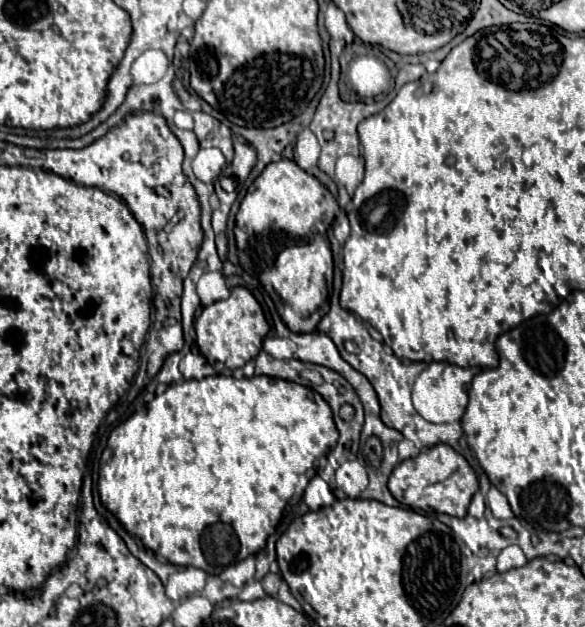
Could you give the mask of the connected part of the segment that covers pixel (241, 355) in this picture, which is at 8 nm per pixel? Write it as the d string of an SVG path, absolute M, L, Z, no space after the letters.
M235 287L231 289L229 299L217 301L201 311L201 315L195 321L195 331L201 353L210 365L219 363L219 368L214 368L219 373L224 368L234 370L243 367L247 361L255 359L261 351L265 335L269 333L269 325L265 321L261 305L251 295L251 291L245 287Z

